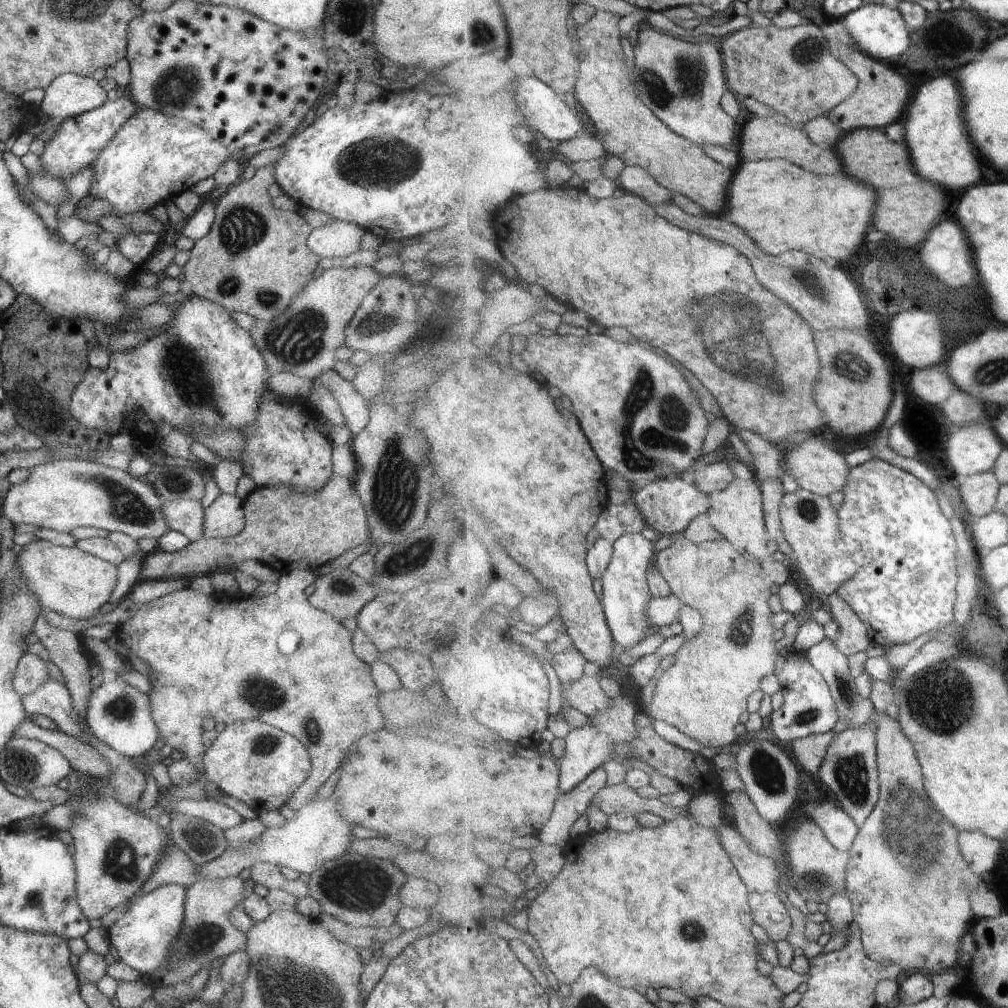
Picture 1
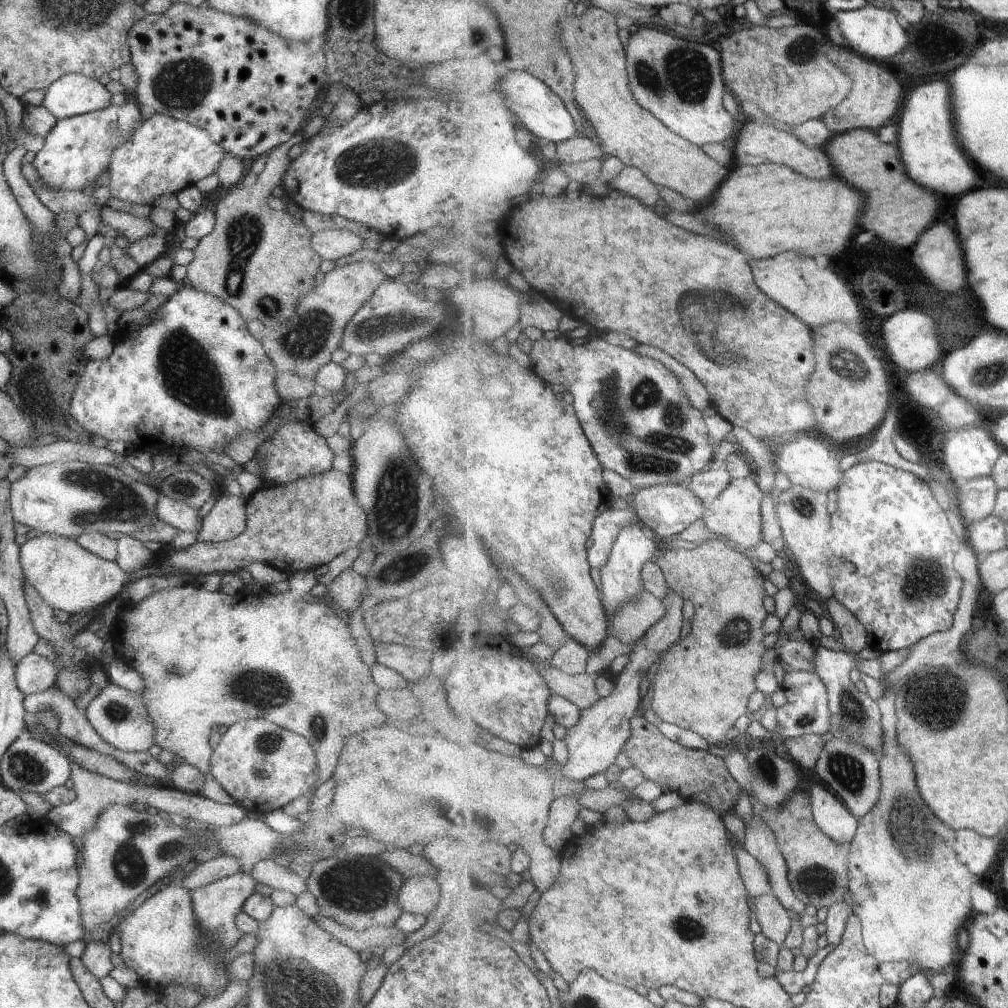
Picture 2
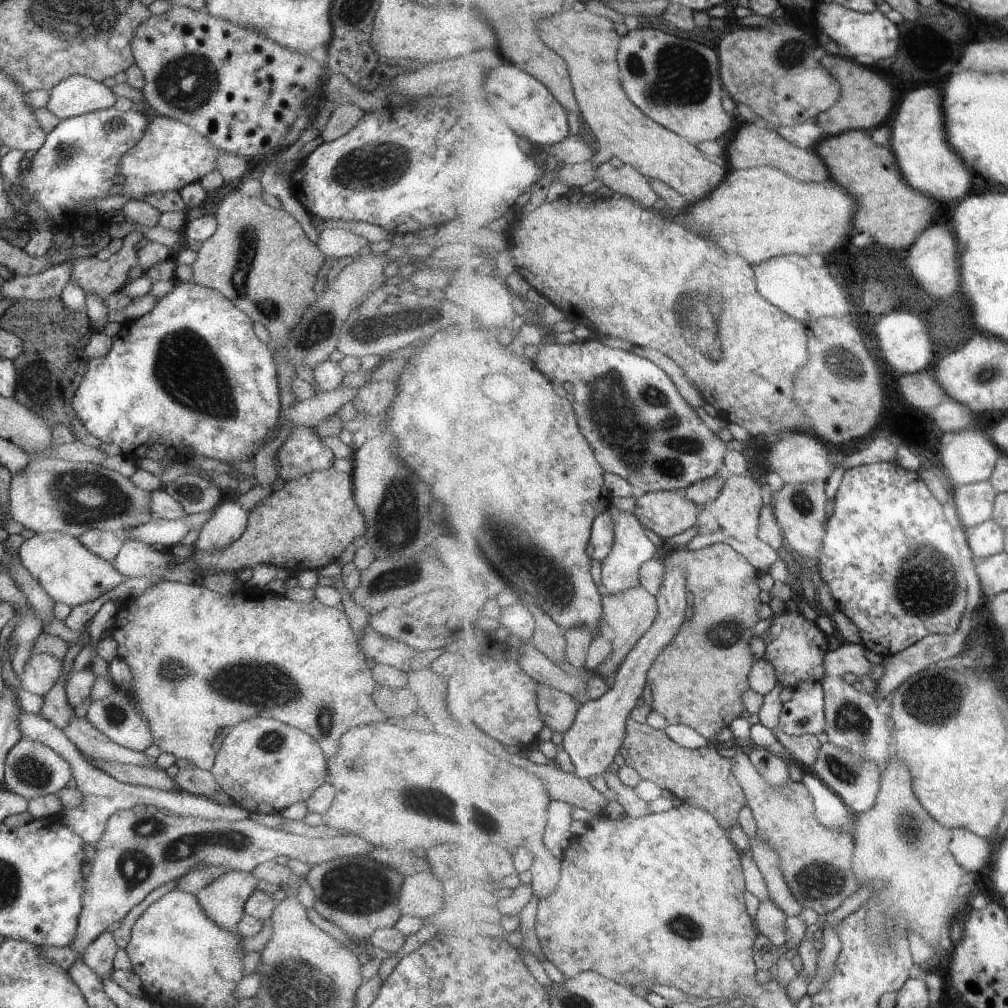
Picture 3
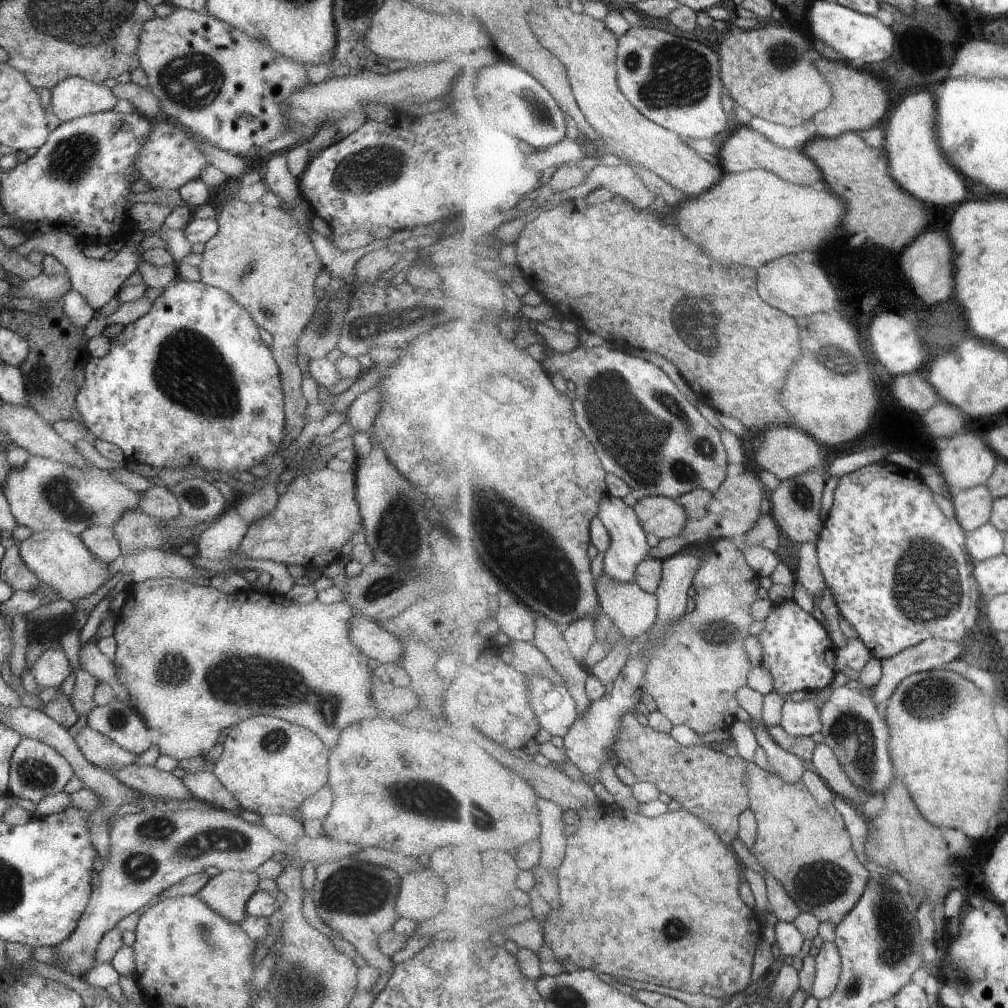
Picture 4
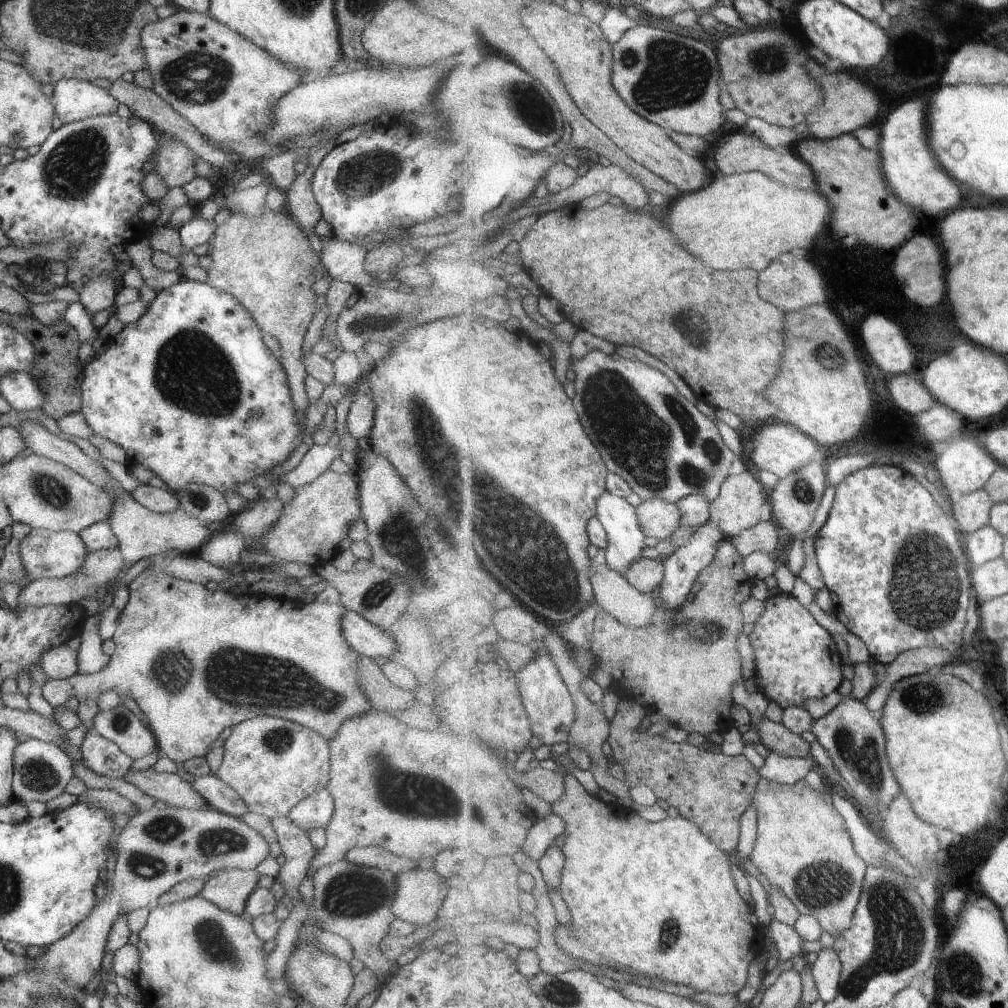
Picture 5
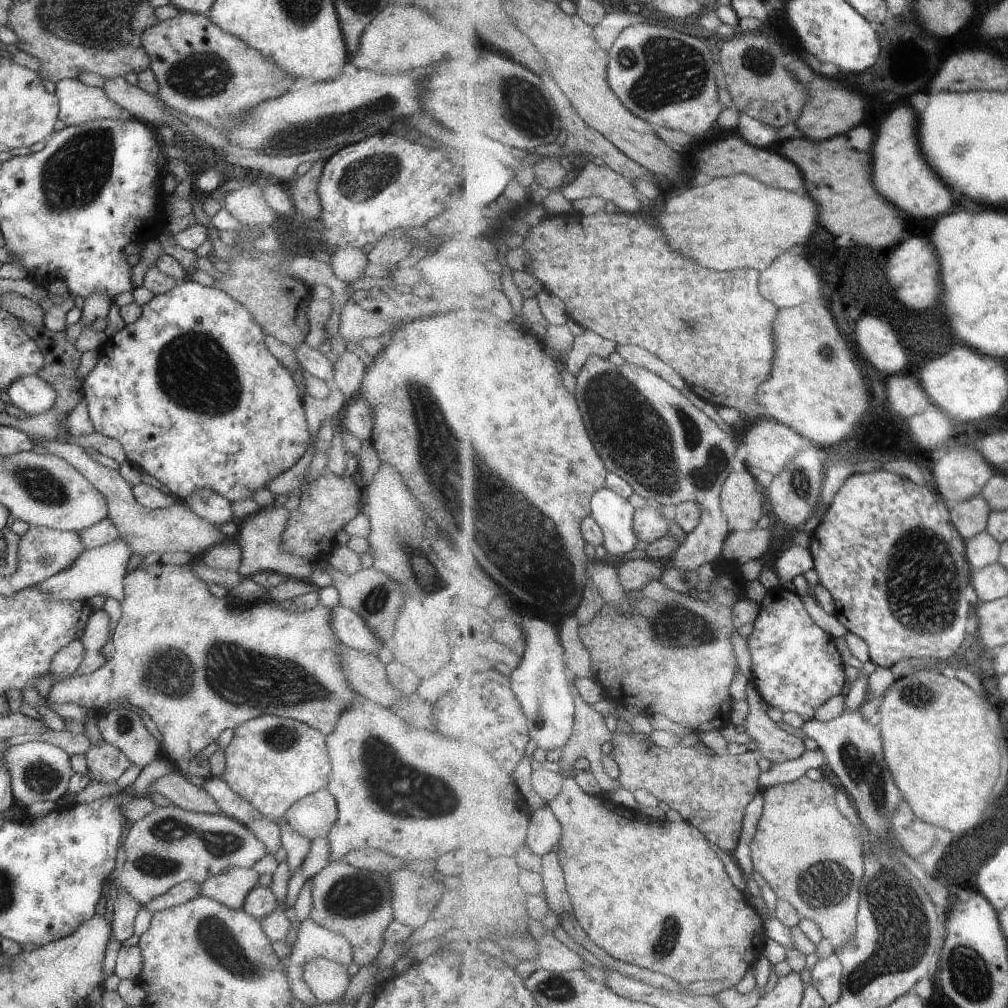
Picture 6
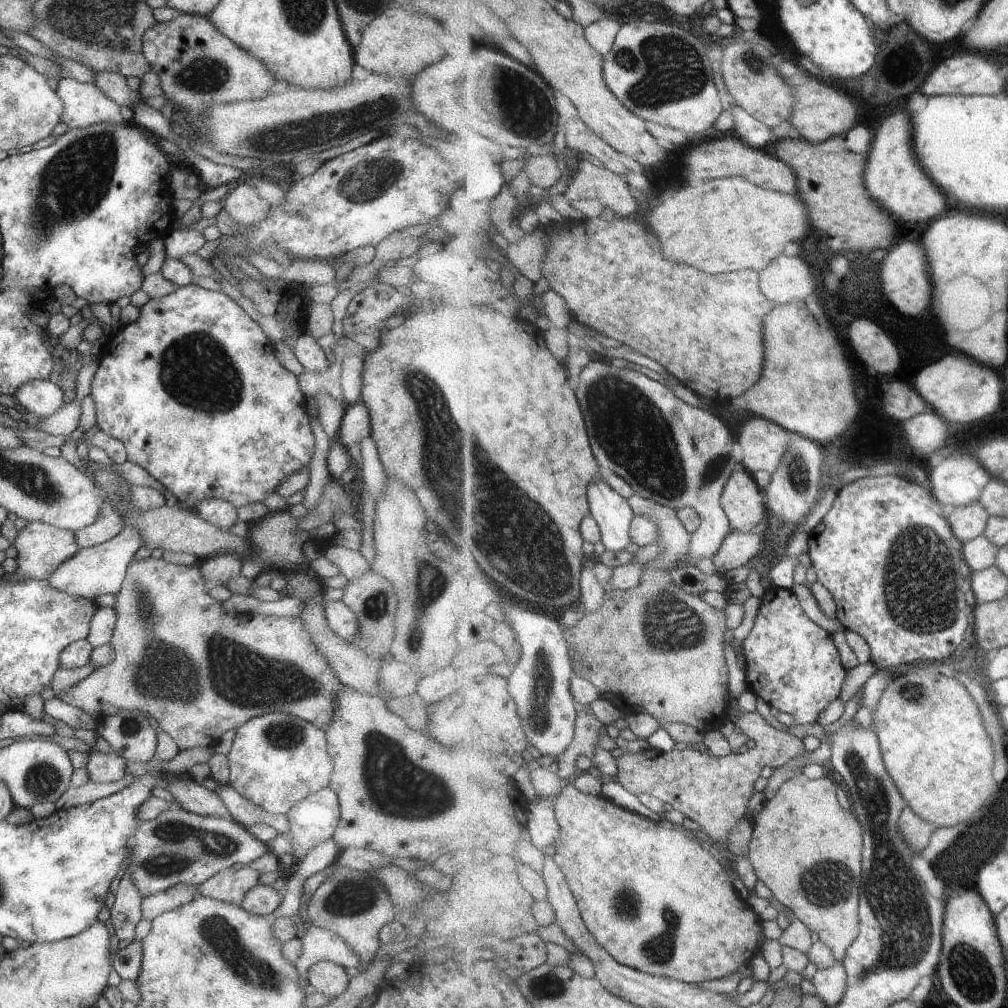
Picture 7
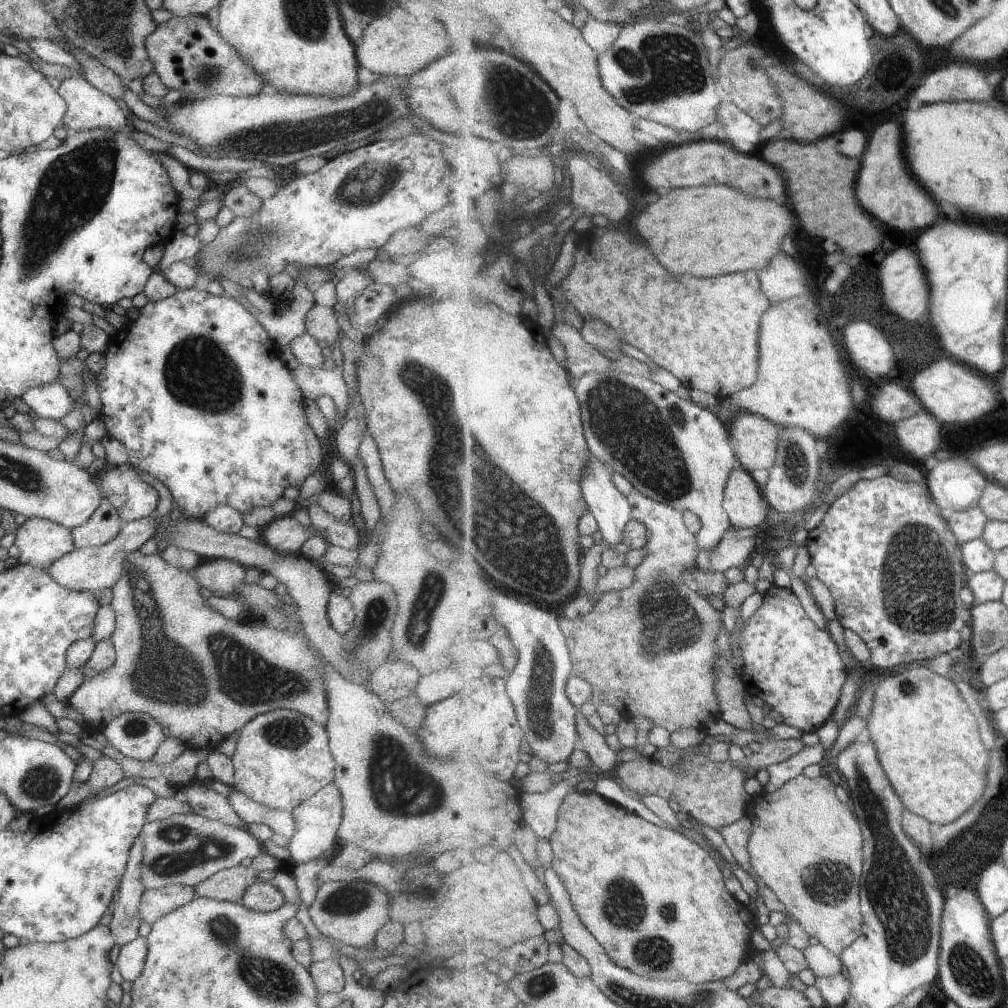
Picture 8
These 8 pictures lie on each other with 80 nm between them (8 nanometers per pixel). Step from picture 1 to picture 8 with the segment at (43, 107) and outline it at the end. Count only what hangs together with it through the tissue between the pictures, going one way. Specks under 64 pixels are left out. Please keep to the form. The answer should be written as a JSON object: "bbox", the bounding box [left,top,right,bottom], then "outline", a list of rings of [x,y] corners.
{"bbox":[56,76,129,132],"outline":[[[81,76],[65,78],[56,92],[66,105],[62,125],[69,132],[92,130],[93,128],[111,128],[111,130],[118,132],[129,127],[129,121],[125,119],[115,100],[94,88]]]}

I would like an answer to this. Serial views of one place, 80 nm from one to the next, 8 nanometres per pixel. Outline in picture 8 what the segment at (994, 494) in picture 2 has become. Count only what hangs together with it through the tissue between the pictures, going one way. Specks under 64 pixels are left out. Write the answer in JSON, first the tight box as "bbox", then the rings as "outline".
{"bbox":[949,507,989,546],"outline":[[[980,507],[969,508],[962,512],[954,511],[949,517],[952,532],[962,546],[967,542],[982,539],[988,523],[989,518]]]}

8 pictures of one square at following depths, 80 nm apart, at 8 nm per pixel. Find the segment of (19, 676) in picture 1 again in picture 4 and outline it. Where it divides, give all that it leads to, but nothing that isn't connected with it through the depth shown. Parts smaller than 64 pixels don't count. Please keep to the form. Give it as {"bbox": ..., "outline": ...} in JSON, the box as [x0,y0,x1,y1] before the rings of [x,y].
{"bbox":[29,647,71,690],"outline":[[[59,647],[41,652],[29,670],[37,683],[38,690],[41,690],[43,687],[59,687],[71,672],[71,667],[63,649]]]}

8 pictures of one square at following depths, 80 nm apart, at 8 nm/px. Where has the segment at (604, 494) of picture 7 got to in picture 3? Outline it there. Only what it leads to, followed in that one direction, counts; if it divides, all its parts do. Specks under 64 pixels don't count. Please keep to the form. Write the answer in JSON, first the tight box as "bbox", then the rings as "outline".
{"bbox":[601,507,655,594],"outline":[[[611,507],[607,512],[613,519],[615,542],[612,552],[602,560],[601,581],[607,588],[607,593],[615,594],[639,586],[639,569],[641,565],[655,556],[655,544],[647,538],[645,527],[634,512],[621,511]]]}

